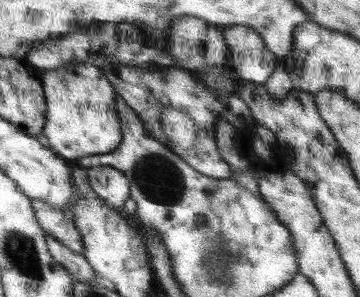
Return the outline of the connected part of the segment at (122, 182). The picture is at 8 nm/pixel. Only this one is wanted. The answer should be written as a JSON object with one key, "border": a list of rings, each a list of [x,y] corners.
{"border":[[[98,166],[87,168],[88,185],[91,185],[92,191],[106,201],[106,205],[112,208],[122,209],[124,202],[130,198],[128,177],[120,170],[112,166]]]}

